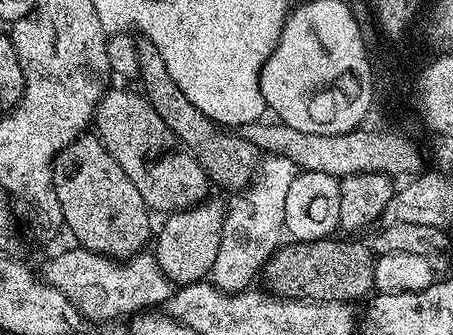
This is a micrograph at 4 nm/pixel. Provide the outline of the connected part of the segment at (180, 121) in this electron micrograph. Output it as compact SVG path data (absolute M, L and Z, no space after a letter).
M142 39L137 42L139 71L137 80L142 81L141 92L156 107L156 115L172 127L172 131L180 140L182 146L200 163L207 178L214 181L224 189L236 189L242 191L253 181L259 169L260 150L251 141L244 139L237 132L229 131L204 115L200 107L195 107L193 103L188 103L188 95L176 87L176 79L168 75L168 63L164 63L160 51L156 51L156 43Z

